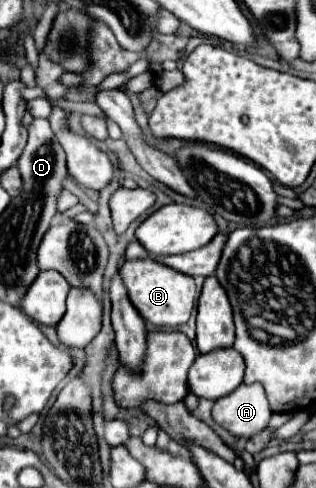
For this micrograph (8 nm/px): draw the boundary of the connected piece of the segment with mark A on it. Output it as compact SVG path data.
M241 383L233 393L229 393L229 397L215 401L211 415L215 423L231 435L249 439L267 427L273 411L269 409L265 391L259 383Z

